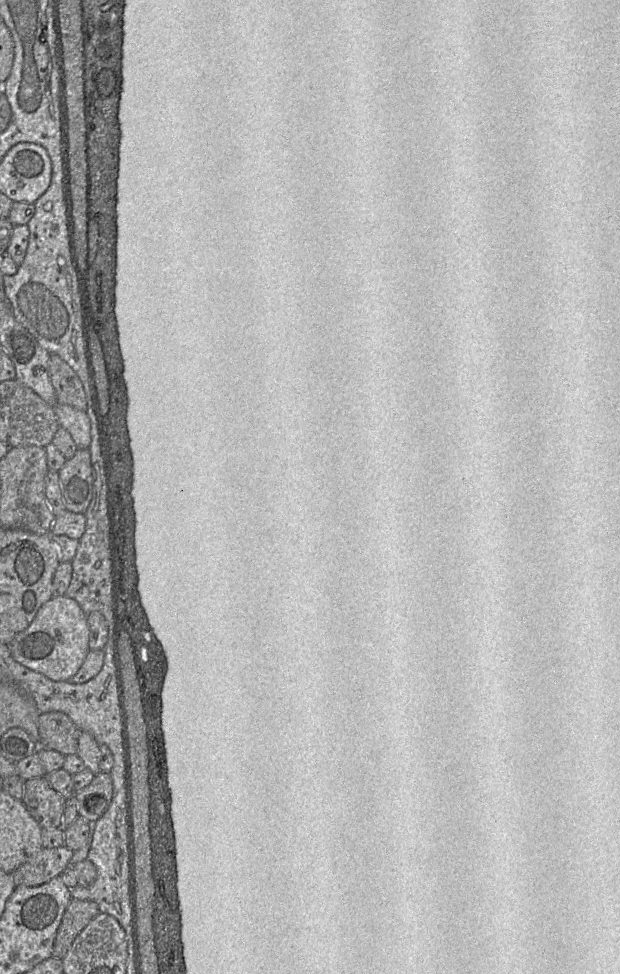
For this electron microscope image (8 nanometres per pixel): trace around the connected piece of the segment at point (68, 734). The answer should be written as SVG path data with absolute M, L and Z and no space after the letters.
M49 711L38 718L38 744L63 755L77 754L81 730L71 718L60 711Z

